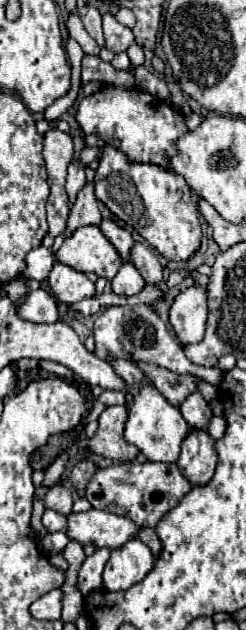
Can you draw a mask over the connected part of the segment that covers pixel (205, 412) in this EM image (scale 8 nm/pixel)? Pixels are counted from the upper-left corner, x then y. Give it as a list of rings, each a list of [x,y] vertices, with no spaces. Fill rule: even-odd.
[[[199,392],[191,394],[191,396],[181,404],[181,414],[183,414],[183,418],[187,420],[187,424],[189,424],[191,430],[203,430],[203,428],[207,428],[209,418],[213,416],[209,404],[203,400],[203,396],[201,396]]]

